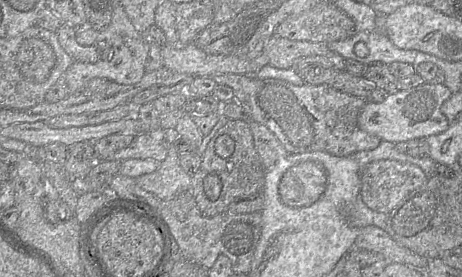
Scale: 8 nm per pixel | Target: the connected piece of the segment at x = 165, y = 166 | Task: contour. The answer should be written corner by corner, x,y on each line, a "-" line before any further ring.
168,143
168,153
152,173
136,178
137,184
160,200
170,200
191,189
192,177
181,167
176,143

